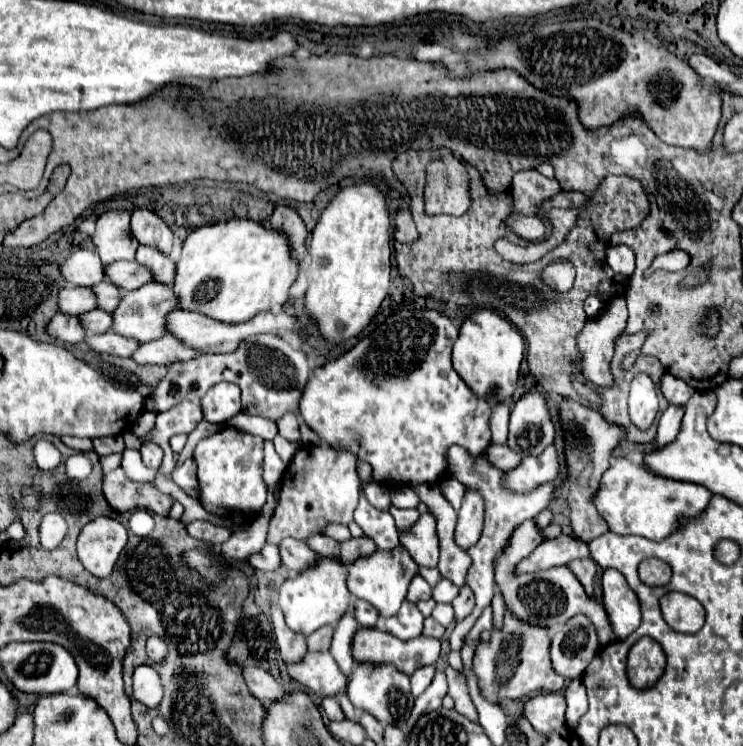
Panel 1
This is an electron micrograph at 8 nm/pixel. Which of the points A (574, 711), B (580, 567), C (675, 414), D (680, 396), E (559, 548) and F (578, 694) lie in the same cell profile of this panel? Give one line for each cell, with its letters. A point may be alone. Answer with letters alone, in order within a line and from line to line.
A F
B
C
D
E

